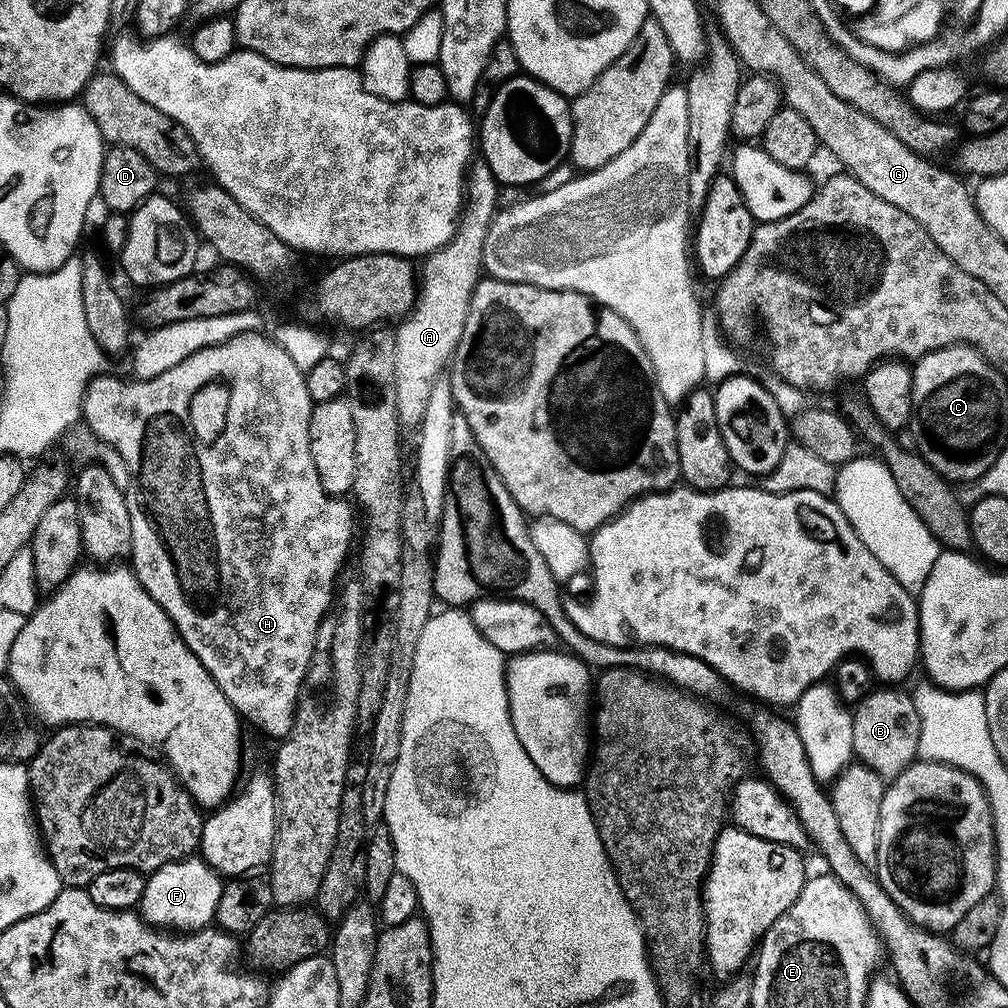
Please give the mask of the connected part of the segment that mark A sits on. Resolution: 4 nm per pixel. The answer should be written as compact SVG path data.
M476 162L469 167L466 177L466 199L456 226L456 232L438 249L431 252L423 261L422 271L418 276L418 295L416 305L411 312L399 321L395 329L395 377L397 378L397 414L399 423L406 426L419 425L420 419L424 416L430 392L434 390L434 382L445 375L450 361L456 354L456 347L460 345L462 330L466 326L468 317L468 307L472 301L472 292L476 288L476 283L482 279L482 269L484 266L484 243L488 227L492 224L492 219L497 214L498 205L496 199L499 198L501 189L498 187L496 176L490 170L490 166L483 162Z

